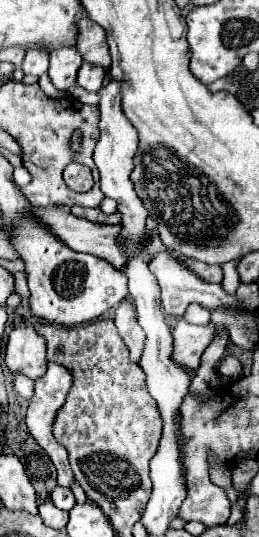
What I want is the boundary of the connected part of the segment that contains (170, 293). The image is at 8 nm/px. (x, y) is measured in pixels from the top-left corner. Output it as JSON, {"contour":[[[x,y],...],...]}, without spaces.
{"contour":[[[156,255],[156,259],[152,259],[152,263],[150,263],[150,269],[156,275],[158,285],[162,289],[162,307],[166,309],[168,315],[182,317],[186,307],[192,301],[204,305],[206,309],[212,309],[212,307],[218,307],[218,305],[226,305],[226,307],[238,309],[238,299],[234,295],[228,295],[222,289],[222,285],[200,281],[200,277],[192,275],[192,271],[188,271],[188,267],[182,267],[182,263],[178,259],[172,259],[172,255]]]}

